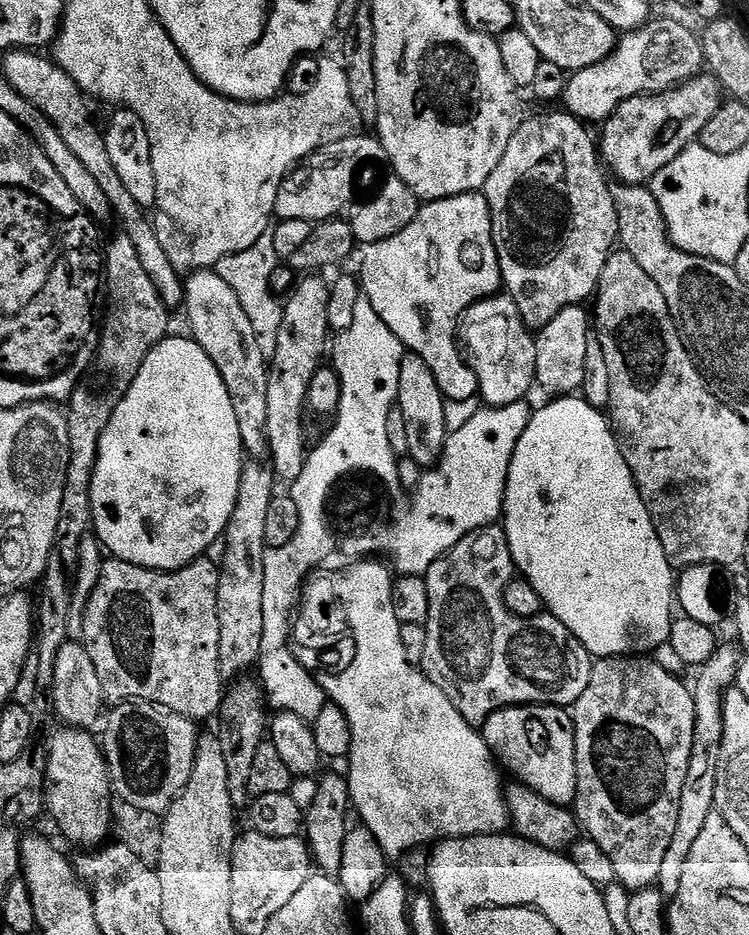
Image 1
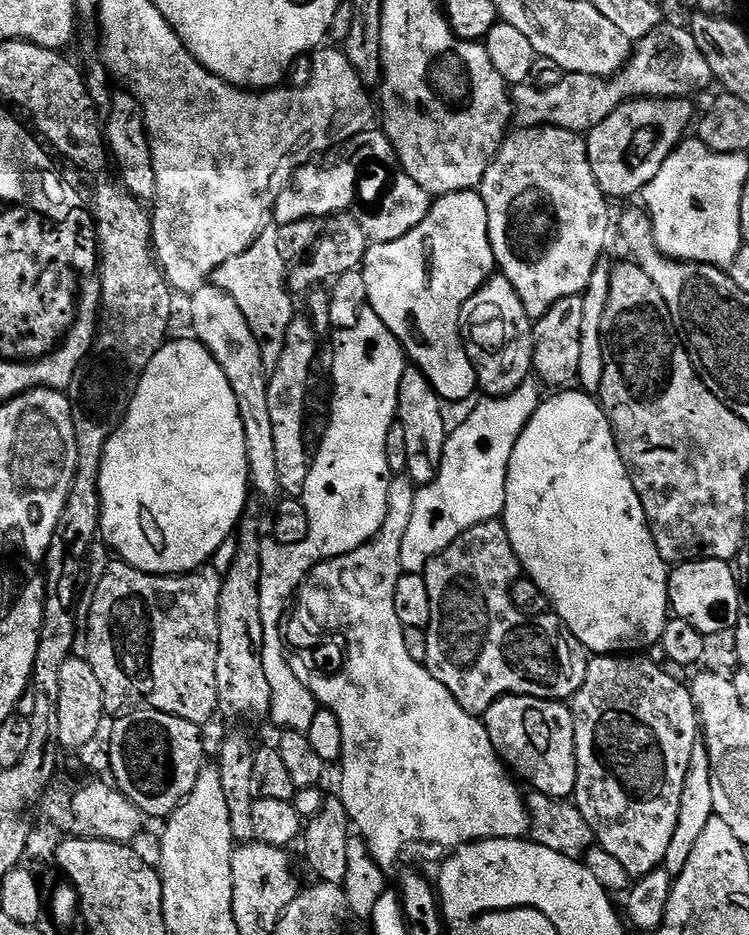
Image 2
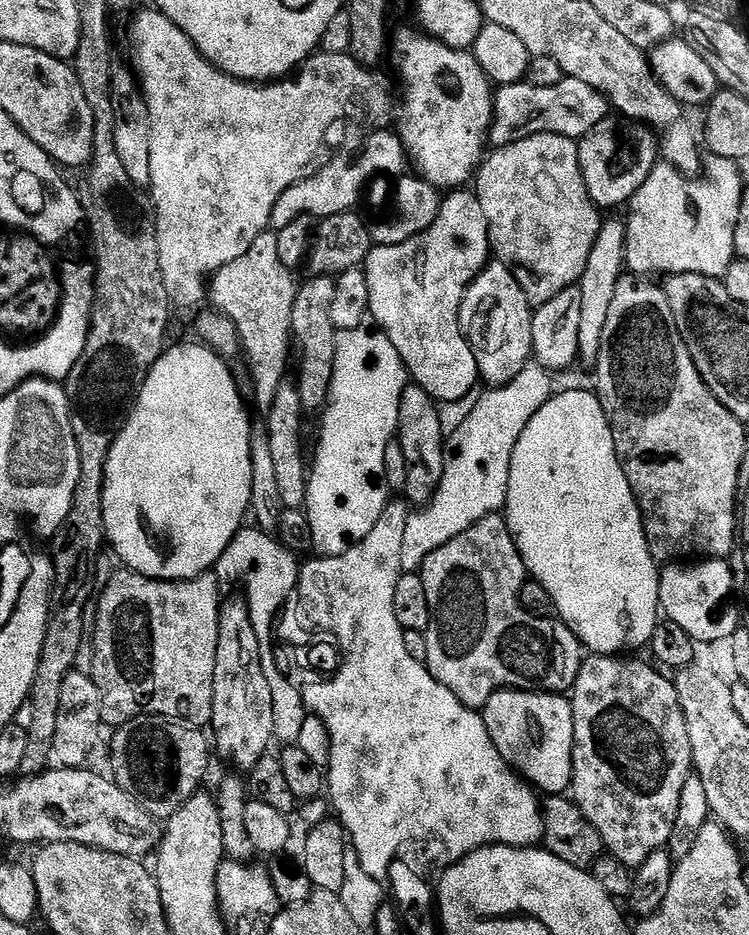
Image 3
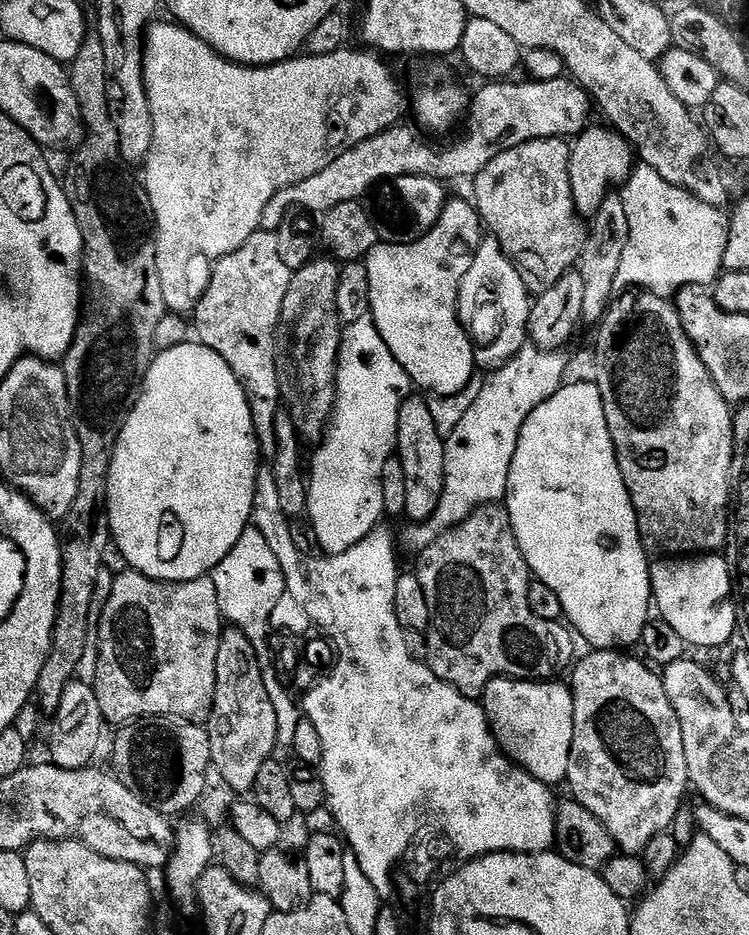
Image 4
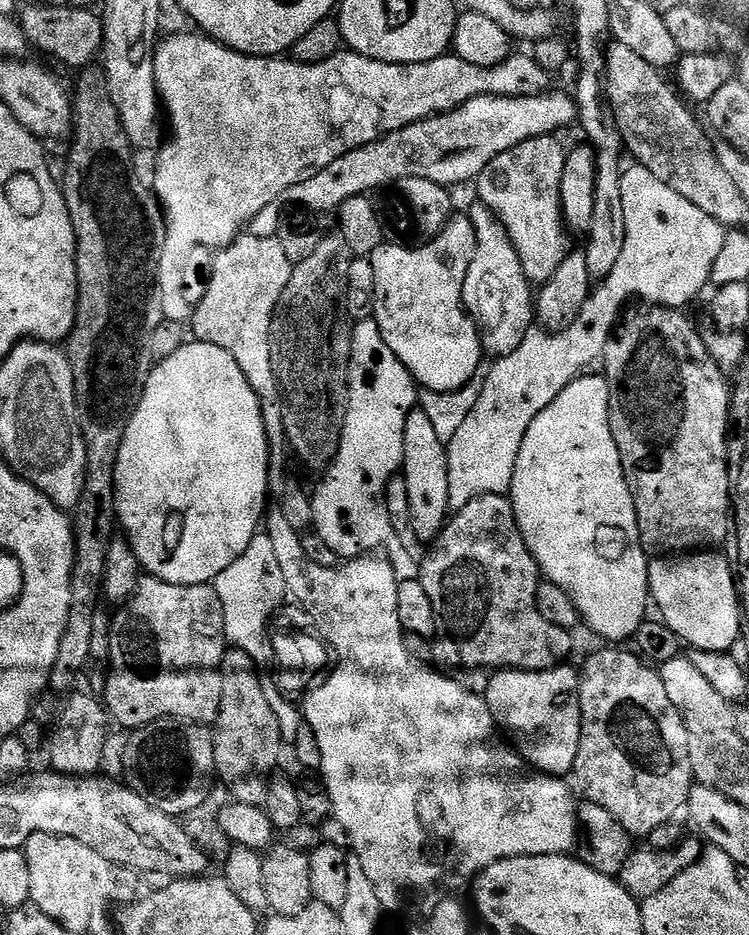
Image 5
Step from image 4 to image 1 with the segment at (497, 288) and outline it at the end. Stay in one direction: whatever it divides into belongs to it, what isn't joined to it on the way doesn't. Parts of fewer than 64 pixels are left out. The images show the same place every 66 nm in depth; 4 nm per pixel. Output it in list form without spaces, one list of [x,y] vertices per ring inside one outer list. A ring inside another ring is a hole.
[[[497,294],[471,304],[460,322],[458,340],[478,378],[479,399],[487,407],[508,408],[511,404],[520,404],[523,396],[534,388],[536,341],[511,296]]]

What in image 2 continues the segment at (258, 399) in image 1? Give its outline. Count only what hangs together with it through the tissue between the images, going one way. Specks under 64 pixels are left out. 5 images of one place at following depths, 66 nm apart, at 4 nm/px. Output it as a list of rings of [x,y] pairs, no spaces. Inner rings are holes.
[[[205,283],[197,292],[191,293],[190,300],[192,305],[188,308],[188,316],[192,319],[191,335],[200,341],[214,362],[222,366],[222,374],[226,374],[226,382],[230,382],[230,390],[234,390],[234,398],[238,402],[238,414],[242,418],[246,434],[246,458],[251,487],[268,496],[277,495],[280,483],[278,458],[274,453],[278,449],[274,446],[274,421],[270,418],[270,401],[266,398],[270,370],[262,362],[258,338],[254,338],[254,330],[250,330],[246,314],[238,310],[238,302],[234,302],[230,294],[215,284]]]

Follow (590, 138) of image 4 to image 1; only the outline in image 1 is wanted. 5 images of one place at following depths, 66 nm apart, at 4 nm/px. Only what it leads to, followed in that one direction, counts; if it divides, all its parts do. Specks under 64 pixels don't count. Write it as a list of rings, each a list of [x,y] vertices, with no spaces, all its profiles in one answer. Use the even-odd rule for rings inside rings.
[[[711,74],[695,76],[692,80],[671,88],[669,92],[635,96],[622,102],[602,124],[603,163],[612,167],[619,183],[647,185],[652,176],[662,170],[662,166],[669,164],[682,149],[699,137],[700,131],[721,103],[720,82]]]

